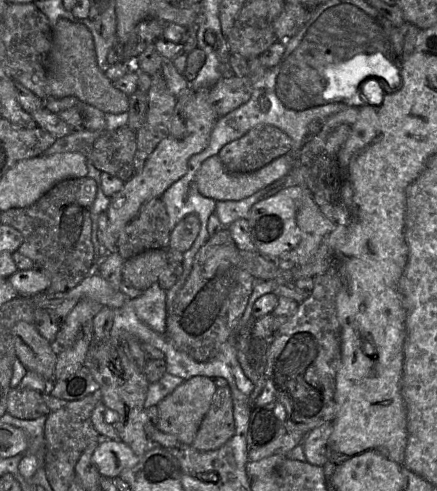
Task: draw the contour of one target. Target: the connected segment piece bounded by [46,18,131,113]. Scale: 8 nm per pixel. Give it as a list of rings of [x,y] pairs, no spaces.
[[[64,18],[52,29],[52,48],[47,59],[46,93],[54,98],[75,96],[104,112],[129,112],[131,107],[131,94],[118,88],[98,66],[91,31],[84,24]]]

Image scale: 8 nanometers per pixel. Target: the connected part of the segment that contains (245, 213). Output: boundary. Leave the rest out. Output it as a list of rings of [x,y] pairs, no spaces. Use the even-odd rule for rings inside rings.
[[[283,186],[280,187],[267,187],[263,188],[253,195],[244,198],[239,201],[224,200],[217,201],[215,213],[224,227],[228,227],[234,221],[240,218],[249,219],[249,214],[252,206],[261,199],[265,199],[277,192],[285,189]]]

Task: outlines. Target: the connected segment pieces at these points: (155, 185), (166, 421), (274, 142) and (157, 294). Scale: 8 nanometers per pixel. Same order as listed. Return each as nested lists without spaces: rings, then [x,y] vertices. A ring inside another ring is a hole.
[[[210,89],[195,90],[193,98],[184,106],[186,134],[177,139],[171,135],[163,139],[153,153],[117,193],[110,197],[107,209],[108,228],[103,235],[103,257],[117,251],[117,240],[124,227],[137,215],[149,200],[162,197],[165,191],[178,181],[188,170],[189,159],[202,152],[209,144],[212,130],[219,118],[209,103]]]
[[[194,376],[176,387],[158,404],[158,430],[191,445],[210,408],[217,387],[213,379]]]
[[[261,124],[226,144],[217,155],[228,171],[250,173],[290,153],[291,148],[292,139],[284,131]]]
[[[156,282],[140,296],[131,299],[138,318],[160,334],[166,331],[166,291]]]

